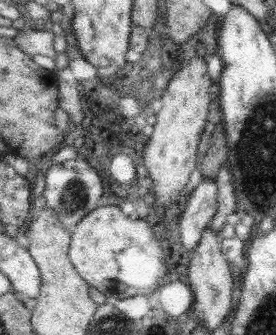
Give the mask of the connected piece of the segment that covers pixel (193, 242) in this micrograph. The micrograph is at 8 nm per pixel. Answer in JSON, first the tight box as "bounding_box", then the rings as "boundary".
{"bounding_box":[178,176,218,261],"boundary":[[[202,176],[200,185],[188,196],[184,209],[178,216],[180,243],[182,243],[184,261],[198,246],[202,231],[210,227],[217,210],[218,187],[215,181]]]}

